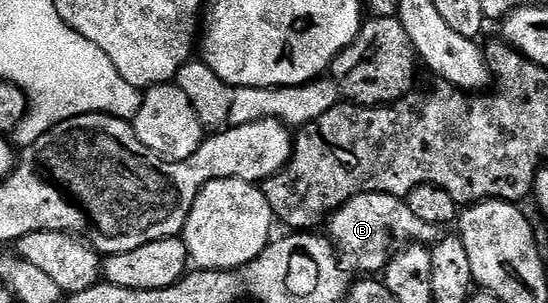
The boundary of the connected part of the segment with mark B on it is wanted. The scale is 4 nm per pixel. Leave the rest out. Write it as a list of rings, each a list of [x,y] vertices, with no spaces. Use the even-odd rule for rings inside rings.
[[[362,194],[345,203],[330,215],[329,241],[335,247],[340,263],[348,271],[360,270],[360,275],[375,276],[386,271],[397,247],[408,244],[431,244],[440,237],[440,227],[417,220],[406,201],[392,194]]]

